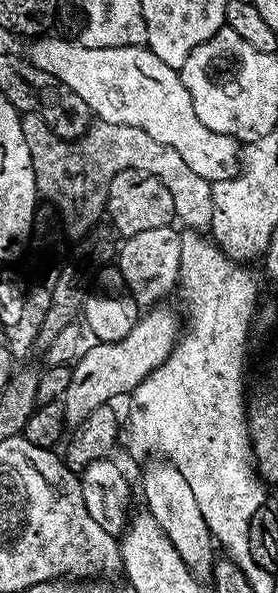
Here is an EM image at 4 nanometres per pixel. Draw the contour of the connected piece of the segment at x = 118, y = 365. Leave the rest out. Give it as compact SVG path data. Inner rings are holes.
M155 305L150 309L144 310L140 314L138 321L133 325L133 329L129 333L129 337L125 337L116 343L100 343L96 342L95 347L89 346L75 359L71 367L71 376L69 377L69 389L65 389L62 397L63 417L68 424L79 424L87 417L91 410L103 404L110 404L115 401L118 395L130 396L134 392L137 385L141 385L141 381L145 381L145 377L153 369L157 369L157 365L161 365L169 357L169 353L179 342L181 334L181 319L174 315L169 308L164 305Z

